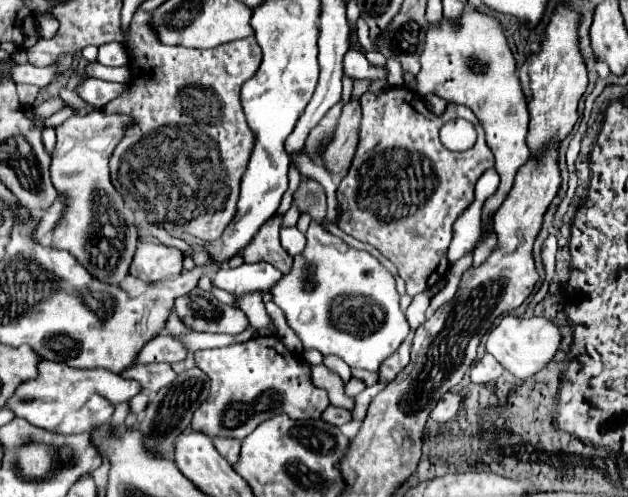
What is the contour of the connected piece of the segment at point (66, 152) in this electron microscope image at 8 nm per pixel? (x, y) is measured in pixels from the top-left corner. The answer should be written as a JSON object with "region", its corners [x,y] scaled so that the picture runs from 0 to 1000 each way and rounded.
{"region":[[[162,221],[140,233],[115,233],[89,258],[92,286],[81,314],[81,362],[96,390],[105,390],[105,427],[86,463],[83,495],[108,503],[156,563],[175,571],[191,571],[197,563],[220,491],[213,427],[182,382],[172,346],[172,318],[207,249],[207,237],[191,229],[169,233]]]}

